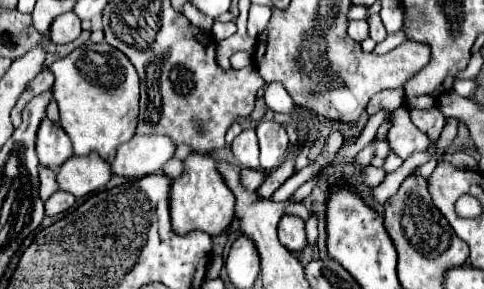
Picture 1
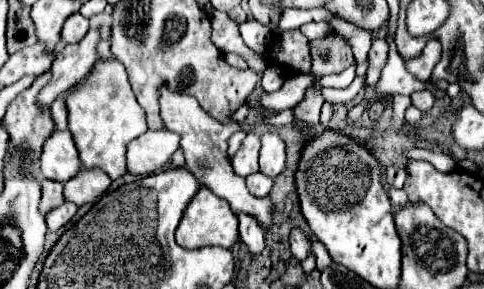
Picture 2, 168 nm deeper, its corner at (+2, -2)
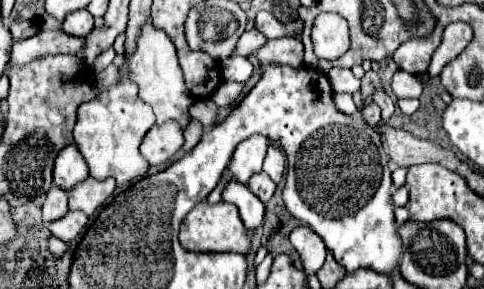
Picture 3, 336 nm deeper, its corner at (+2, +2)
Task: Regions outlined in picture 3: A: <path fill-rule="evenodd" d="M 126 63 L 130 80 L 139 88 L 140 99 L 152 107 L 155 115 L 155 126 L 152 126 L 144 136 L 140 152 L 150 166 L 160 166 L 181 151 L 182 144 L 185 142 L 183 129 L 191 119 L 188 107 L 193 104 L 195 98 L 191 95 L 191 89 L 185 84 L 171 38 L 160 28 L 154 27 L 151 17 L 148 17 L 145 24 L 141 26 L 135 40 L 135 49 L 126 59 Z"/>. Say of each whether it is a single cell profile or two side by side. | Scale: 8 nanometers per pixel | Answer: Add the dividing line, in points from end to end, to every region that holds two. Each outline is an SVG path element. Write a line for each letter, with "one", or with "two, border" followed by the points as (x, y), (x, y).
A: two, border (155, 125), (173, 119), (183, 128)

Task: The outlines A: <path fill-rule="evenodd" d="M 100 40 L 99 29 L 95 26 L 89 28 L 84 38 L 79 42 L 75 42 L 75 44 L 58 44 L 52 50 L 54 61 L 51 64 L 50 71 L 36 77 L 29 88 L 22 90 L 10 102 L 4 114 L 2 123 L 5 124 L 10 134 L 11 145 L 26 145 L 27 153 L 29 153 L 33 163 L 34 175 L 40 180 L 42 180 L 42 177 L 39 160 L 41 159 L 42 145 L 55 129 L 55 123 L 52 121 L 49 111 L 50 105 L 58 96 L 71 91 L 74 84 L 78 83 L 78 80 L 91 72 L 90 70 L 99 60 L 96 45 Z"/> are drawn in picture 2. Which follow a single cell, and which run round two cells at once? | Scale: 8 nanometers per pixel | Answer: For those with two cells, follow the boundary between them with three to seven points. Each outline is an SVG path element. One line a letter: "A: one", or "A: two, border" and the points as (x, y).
A: two, border (50, 71), (49, 79), (40, 88), (36, 97), (37, 104), (41, 108), (48, 109)

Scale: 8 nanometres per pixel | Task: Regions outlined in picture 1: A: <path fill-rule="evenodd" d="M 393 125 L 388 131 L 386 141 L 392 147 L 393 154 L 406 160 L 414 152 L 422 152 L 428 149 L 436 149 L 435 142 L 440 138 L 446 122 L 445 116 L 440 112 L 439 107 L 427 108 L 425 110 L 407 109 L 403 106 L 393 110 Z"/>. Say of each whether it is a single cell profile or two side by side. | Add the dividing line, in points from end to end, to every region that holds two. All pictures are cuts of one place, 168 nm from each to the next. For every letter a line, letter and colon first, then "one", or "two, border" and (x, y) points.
A: two, border (409, 109), (408, 112), (411, 120), (434, 143)

